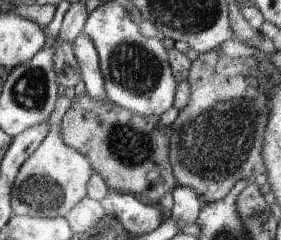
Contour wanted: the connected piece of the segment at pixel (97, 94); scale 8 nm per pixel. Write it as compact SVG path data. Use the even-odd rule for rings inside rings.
M81 31L72 42L72 49L79 63L79 72L86 86L86 93L96 101L109 101L106 98L106 82L100 69L98 52L91 38Z

